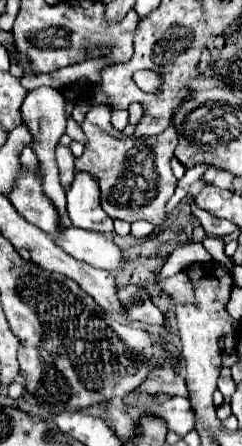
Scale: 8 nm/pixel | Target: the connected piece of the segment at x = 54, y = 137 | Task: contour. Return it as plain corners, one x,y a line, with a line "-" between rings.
38,86
38,88
30,90
28,96
24,98
24,104
22,104
22,118
24,118
24,124
30,128
32,136
36,138
36,142
32,144
32,148
36,150
38,160
40,160
44,194
46,194
46,196
54,202
54,206
58,208
62,228
66,228
66,226
70,224
70,218
68,218
68,214
66,214
66,194
64,194
64,190
62,190
62,186
60,186
58,170
56,170
56,160
54,160
54,148
56,148
60,136
62,136
64,130
66,130
66,114
64,114
64,96
62,96
62,92
56,90
56,88
48,88
48,86

